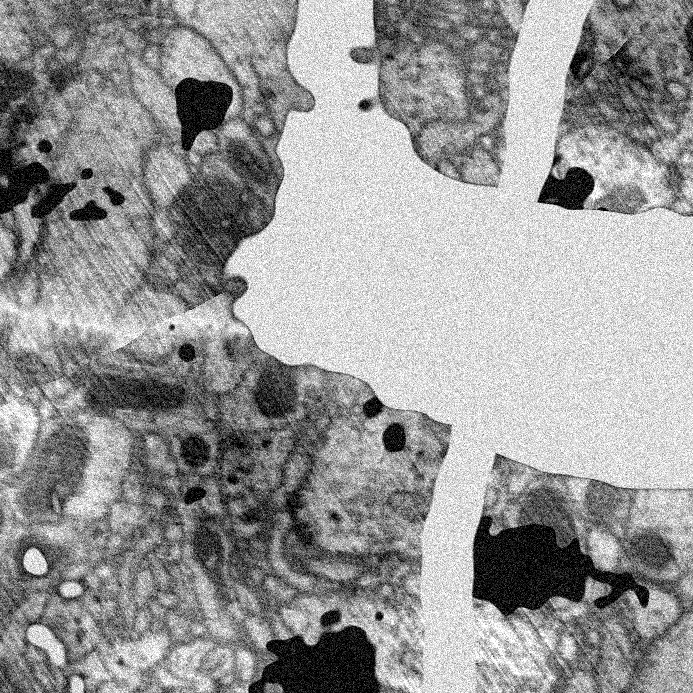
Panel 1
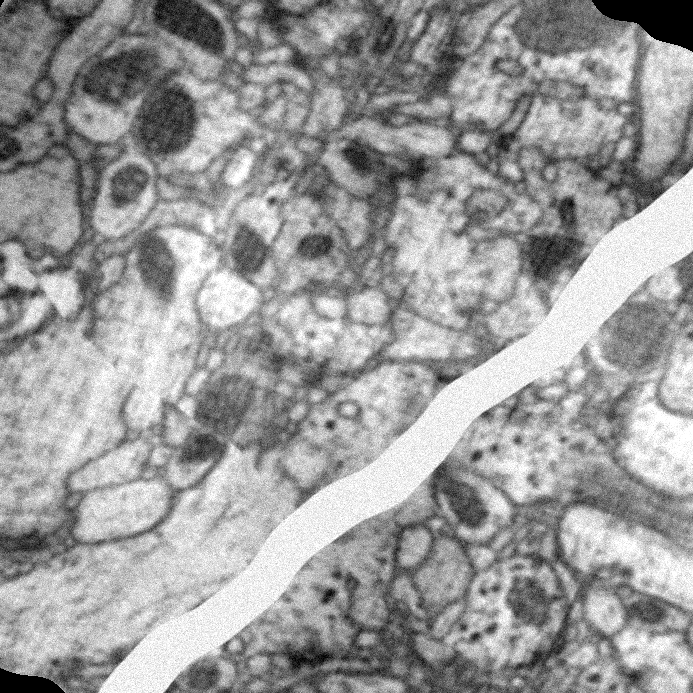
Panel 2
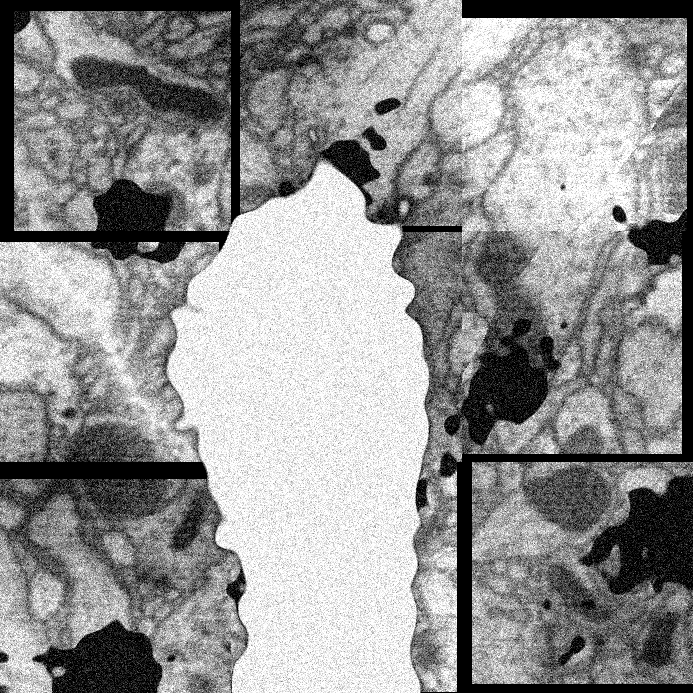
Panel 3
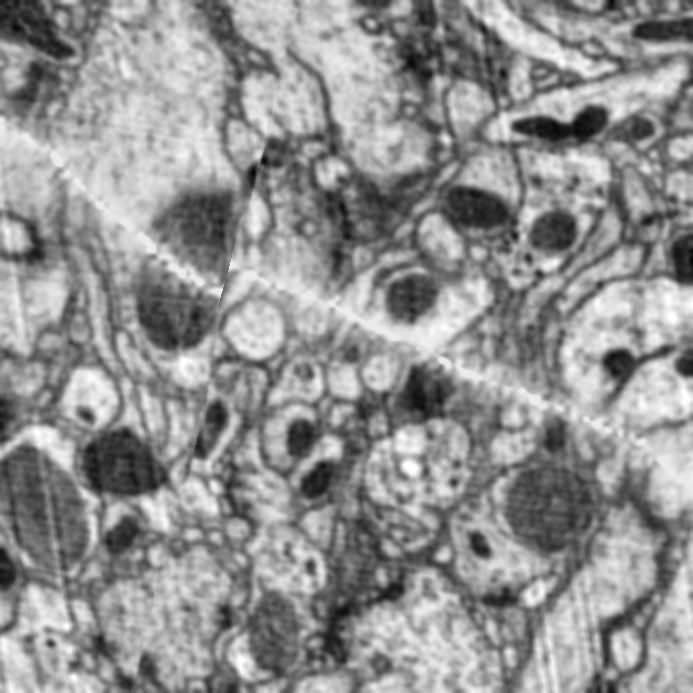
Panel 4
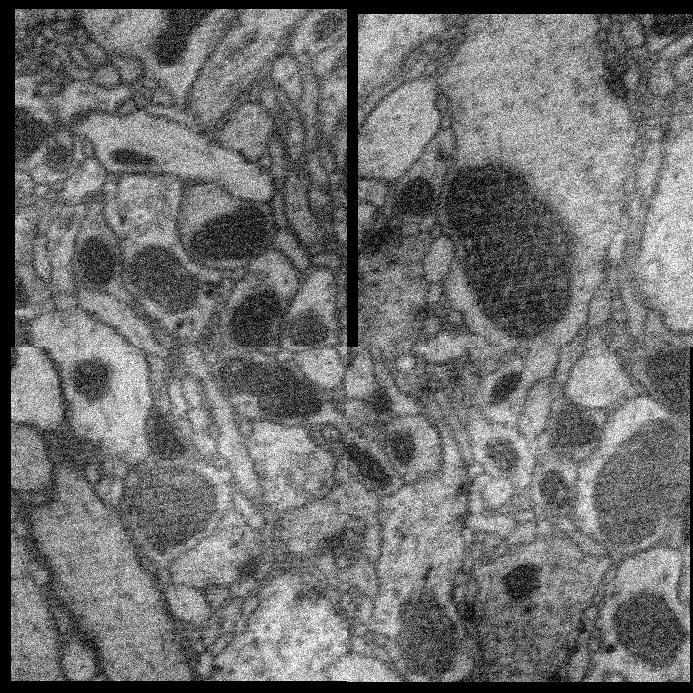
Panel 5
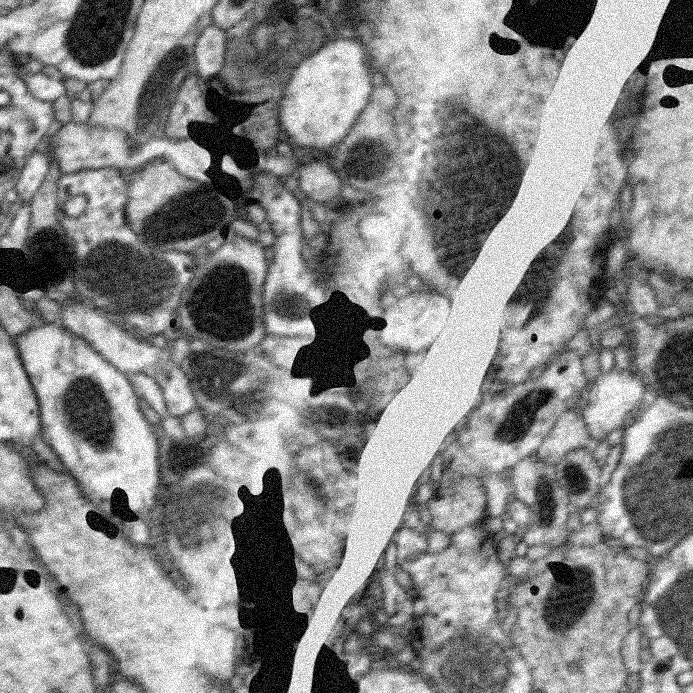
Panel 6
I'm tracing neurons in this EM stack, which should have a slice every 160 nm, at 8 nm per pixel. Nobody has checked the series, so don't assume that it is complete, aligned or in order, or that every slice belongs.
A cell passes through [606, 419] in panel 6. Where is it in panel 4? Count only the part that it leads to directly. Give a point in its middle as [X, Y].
[90, 397]

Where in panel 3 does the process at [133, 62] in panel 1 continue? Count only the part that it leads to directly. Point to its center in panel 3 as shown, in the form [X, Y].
[471, 172]

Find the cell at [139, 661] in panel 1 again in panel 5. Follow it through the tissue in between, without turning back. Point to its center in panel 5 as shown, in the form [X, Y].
[646, 635]

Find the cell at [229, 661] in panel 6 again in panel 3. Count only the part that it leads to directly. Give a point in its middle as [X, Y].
[116, 549]

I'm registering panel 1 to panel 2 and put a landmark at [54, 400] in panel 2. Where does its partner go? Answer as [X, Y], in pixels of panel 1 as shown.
[86, 153]

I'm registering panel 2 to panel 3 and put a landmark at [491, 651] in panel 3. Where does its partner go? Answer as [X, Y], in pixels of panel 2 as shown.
[318, 29]

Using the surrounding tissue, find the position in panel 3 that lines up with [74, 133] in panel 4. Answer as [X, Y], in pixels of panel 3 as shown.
[629, 205]

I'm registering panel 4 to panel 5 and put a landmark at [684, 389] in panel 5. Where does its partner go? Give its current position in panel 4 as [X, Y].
[8, 418]

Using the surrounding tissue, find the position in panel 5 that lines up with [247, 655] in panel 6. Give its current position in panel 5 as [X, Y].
[218, 634]

